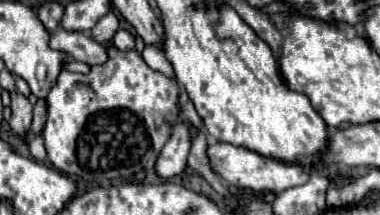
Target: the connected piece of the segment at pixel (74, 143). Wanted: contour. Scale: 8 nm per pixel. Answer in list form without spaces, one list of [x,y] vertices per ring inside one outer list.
[[[109,46],[109,60],[101,66],[93,66],[89,74],[75,74],[75,72],[69,72],[69,70],[63,70],[55,82],[55,86],[51,88],[51,92],[47,94],[45,102],[47,102],[47,124],[43,128],[43,140],[45,140],[45,148],[47,148],[47,156],[51,160],[51,164],[63,172],[63,174],[69,174],[69,176],[77,176],[79,180],[91,184],[91,186],[103,186],[107,182],[113,182],[113,180],[127,180],[131,178],[135,172],[139,170],[153,170],[155,166],[155,160],[163,148],[163,144],[169,140],[169,134],[171,134],[171,126],[177,122],[177,112],[179,112],[179,106],[177,106],[177,96],[179,96],[179,88],[177,88],[177,82],[175,78],[167,78],[155,70],[151,70],[143,58],[137,54],[137,50],[129,50],[129,52],[121,52],[117,50],[115,46]]]

